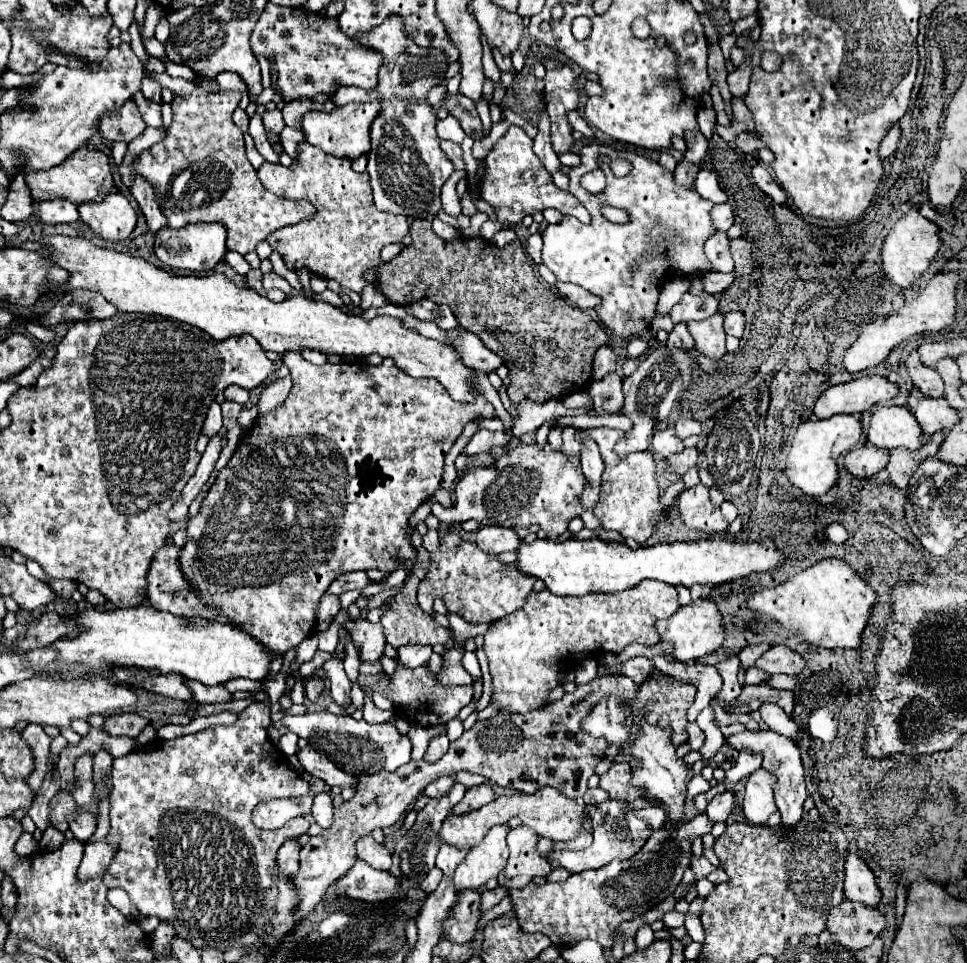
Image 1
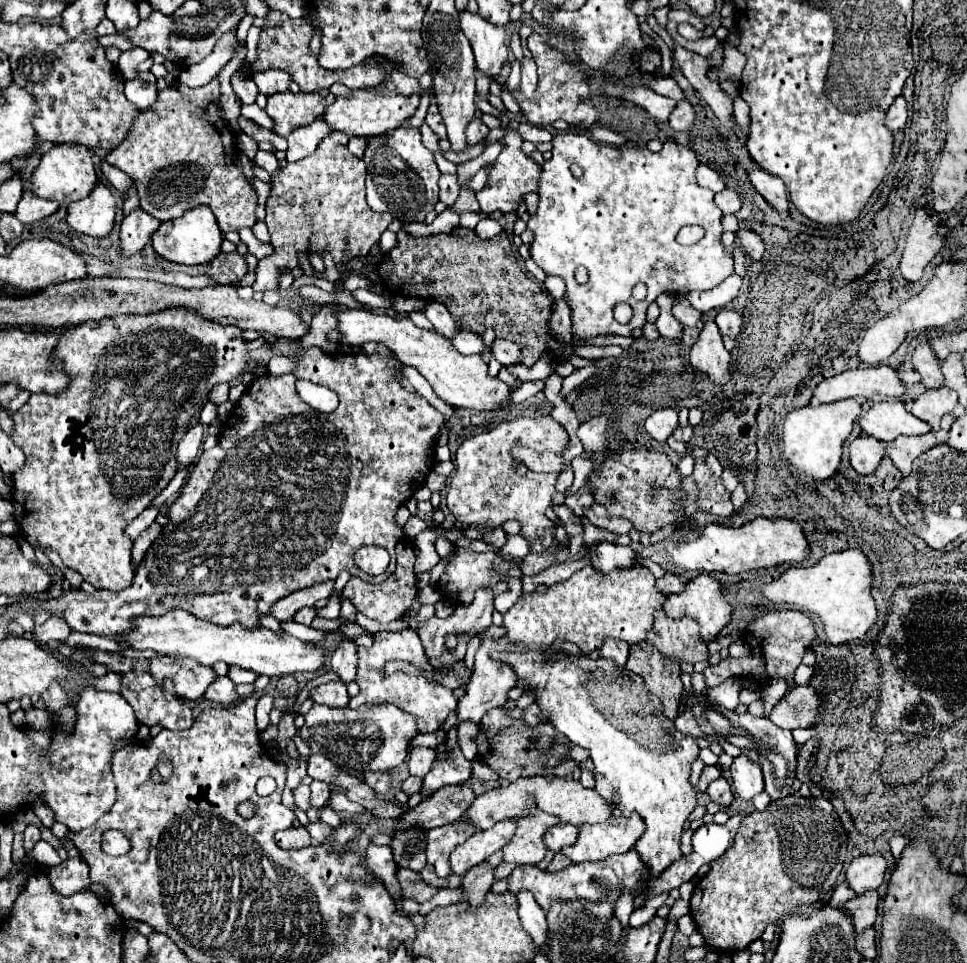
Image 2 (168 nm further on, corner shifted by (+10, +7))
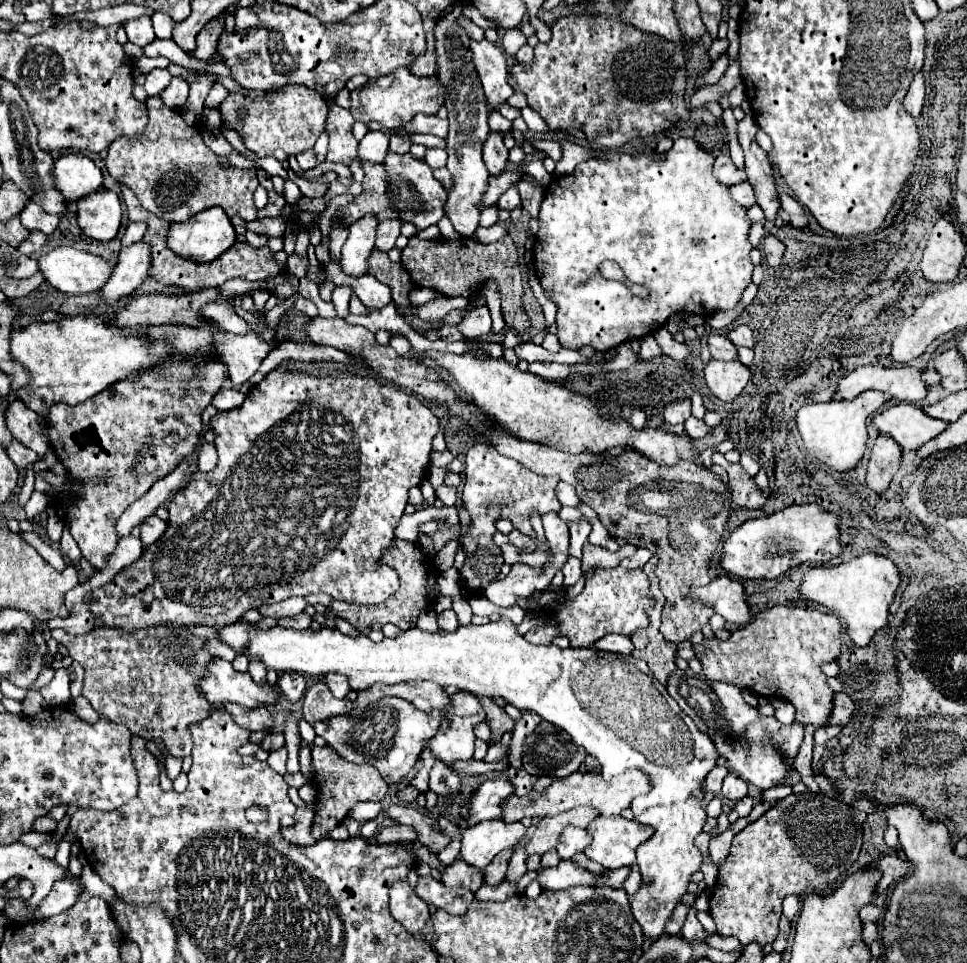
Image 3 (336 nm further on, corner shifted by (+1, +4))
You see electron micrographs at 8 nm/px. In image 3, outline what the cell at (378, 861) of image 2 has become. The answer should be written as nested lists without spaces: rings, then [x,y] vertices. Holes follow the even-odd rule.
[[[398,881],[392,885],[390,913],[408,933],[414,933],[414,935],[418,933],[424,937],[424,941],[430,947],[434,945],[434,933],[430,933],[430,929],[426,929],[426,925],[430,925],[428,905],[414,893],[414,889],[408,883]]]

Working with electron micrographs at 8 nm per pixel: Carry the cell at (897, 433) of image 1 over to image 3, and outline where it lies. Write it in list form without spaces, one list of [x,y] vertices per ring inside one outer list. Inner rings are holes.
[[[898,403],[878,413],[872,423],[880,433],[890,435],[902,449],[920,449],[946,429],[946,421],[926,415],[920,407]]]

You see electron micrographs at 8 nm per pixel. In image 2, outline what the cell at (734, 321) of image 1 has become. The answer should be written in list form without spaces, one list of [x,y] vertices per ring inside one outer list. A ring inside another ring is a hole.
[[[721,308],[715,316],[715,322],[721,330],[721,334],[727,334],[731,338],[735,338],[739,334],[739,326],[741,326],[741,316],[735,310],[729,308]]]

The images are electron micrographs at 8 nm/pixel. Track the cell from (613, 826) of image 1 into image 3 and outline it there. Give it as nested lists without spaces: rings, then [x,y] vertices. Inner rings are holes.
[[[600,815],[592,821],[588,833],[594,841],[586,847],[586,857],[608,869],[620,869],[636,865],[636,847],[648,841],[654,831],[636,821],[626,821],[624,817]]]

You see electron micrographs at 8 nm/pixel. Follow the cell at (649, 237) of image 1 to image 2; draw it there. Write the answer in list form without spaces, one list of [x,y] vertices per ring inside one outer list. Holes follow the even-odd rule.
[[[567,132],[567,134],[557,134],[555,138],[553,138],[553,158],[551,160],[547,160],[545,164],[543,164],[543,174],[541,174],[541,180],[539,180],[539,210],[537,210],[537,214],[535,216],[531,216],[531,220],[527,222],[527,228],[533,228],[533,232],[535,232],[535,240],[533,240],[533,244],[531,244],[531,258],[537,262],[537,266],[541,266],[547,274],[553,274],[553,276],[561,276],[563,280],[565,280],[565,284],[567,284],[567,296],[569,296],[569,300],[571,300],[571,320],[573,320],[573,334],[575,336],[581,336],[581,338],[589,338],[589,336],[599,336],[599,334],[617,334],[617,336],[631,336],[631,332],[635,330],[635,328],[643,328],[643,324],[645,324],[645,312],[647,312],[647,306],[661,294],[661,292],[669,292],[669,294],[675,294],[675,292],[679,292],[679,290],[711,290],[711,288],[715,288],[715,286],[719,286],[727,276],[731,276],[733,274],[733,258],[731,256],[727,256],[725,252],[723,252],[723,246],[721,246],[721,234],[723,234],[723,230],[721,230],[721,218],[723,218],[723,214],[721,214],[721,210],[715,206],[715,202],[713,202],[713,192],[711,190],[705,190],[705,188],[699,188],[699,184],[697,184],[697,180],[695,180],[695,168],[699,166],[699,160],[697,160],[697,156],[689,150],[689,148],[685,148],[685,146],[679,146],[677,142],[665,142],[663,144],[663,150],[659,152],[659,154],[653,154],[653,152],[649,152],[647,148],[629,148],[629,146],[625,146],[625,148],[617,148],[617,146],[609,146],[609,144],[597,144],[597,142],[593,142],[591,138],[587,138],[585,134],[575,134],[575,132]],[[571,164],[579,164],[585,172],[583,172],[583,176],[581,178],[573,178],[573,174],[571,174],[571,170],[569,170],[569,166]],[[683,226],[701,226],[703,230],[705,230],[705,238],[703,240],[699,240],[697,244],[693,244],[693,246],[681,246],[677,240],[675,240],[675,236],[677,236],[677,232],[679,232],[679,228],[683,228]],[[577,266],[585,266],[587,268],[587,272],[589,272],[589,280],[585,282],[585,284],[577,284],[575,282],[575,270],[577,270]],[[639,282],[643,282],[645,286],[647,286],[647,298],[645,300],[635,300],[633,296],[631,296],[631,292],[633,292],[633,288],[635,288],[635,284],[639,284]],[[617,302],[629,302],[631,306],[633,306],[633,318],[631,318],[631,322],[629,324],[619,324],[617,320],[613,320],[613,306],[617,304]]]

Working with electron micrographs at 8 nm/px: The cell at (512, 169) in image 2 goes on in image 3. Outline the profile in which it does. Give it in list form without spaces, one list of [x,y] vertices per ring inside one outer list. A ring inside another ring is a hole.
[[[512,185],[512,187],[498,199],[498,207],[512,211],[512,209],[516,209],[518,205],[520,205],[520,195],[518,195],[516,185]]]

